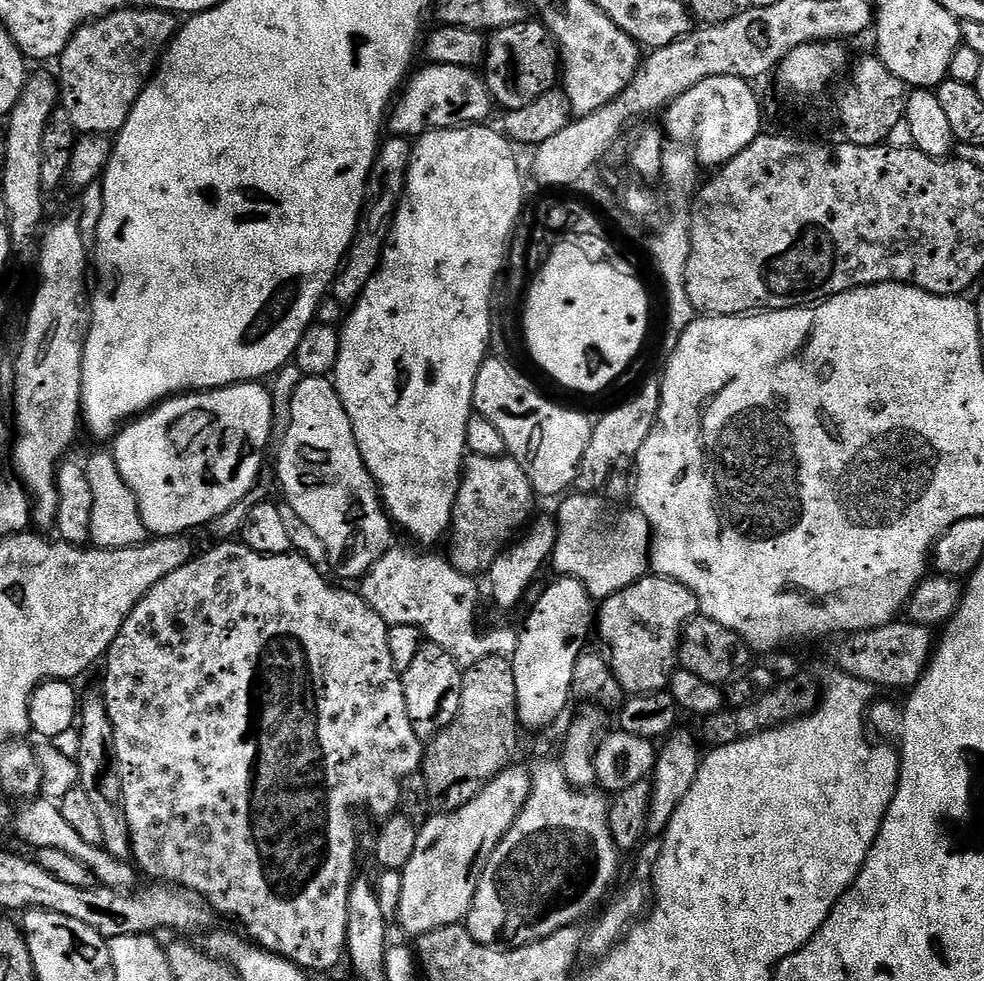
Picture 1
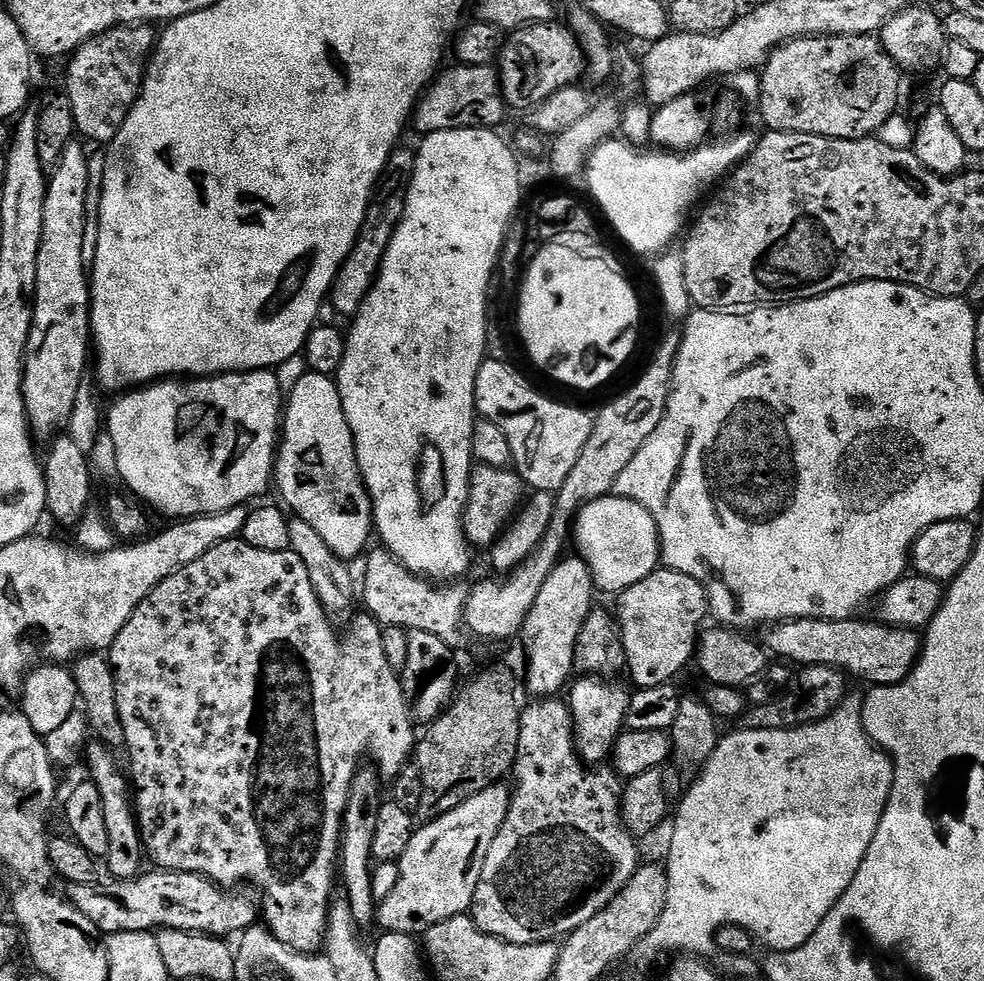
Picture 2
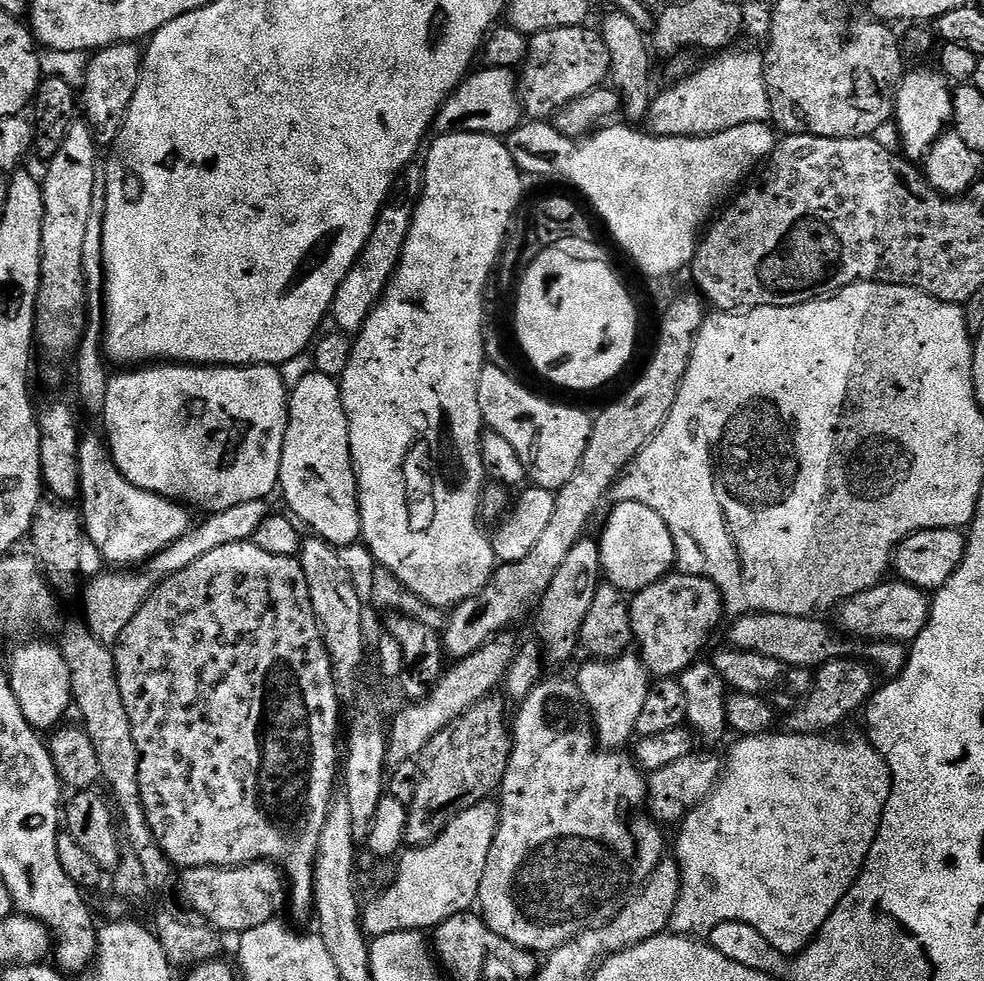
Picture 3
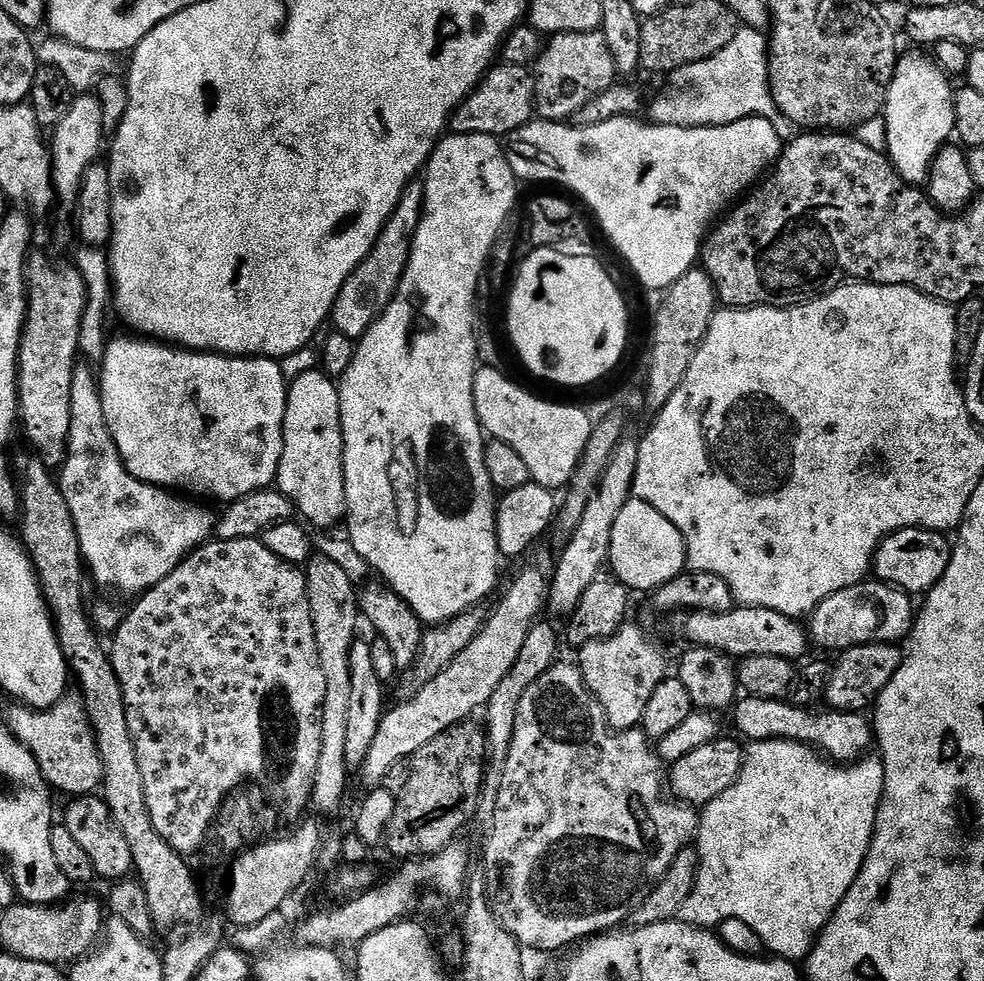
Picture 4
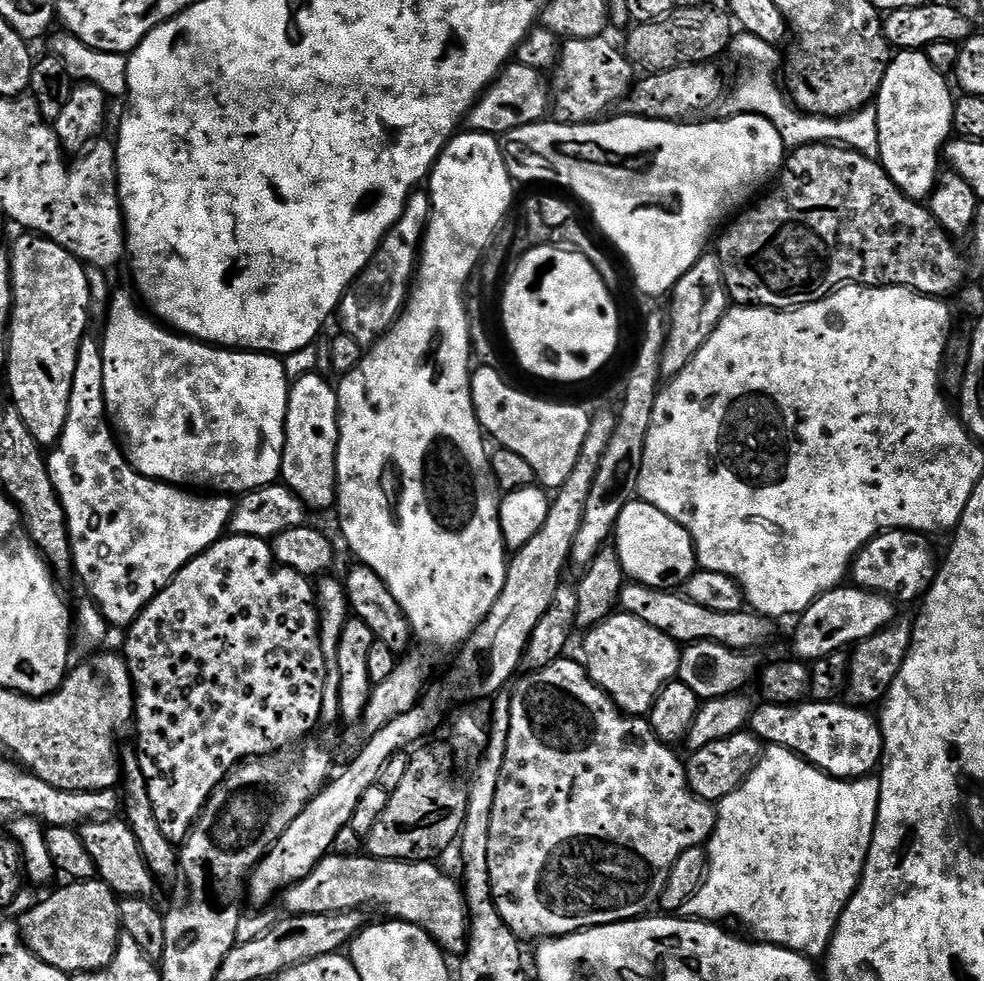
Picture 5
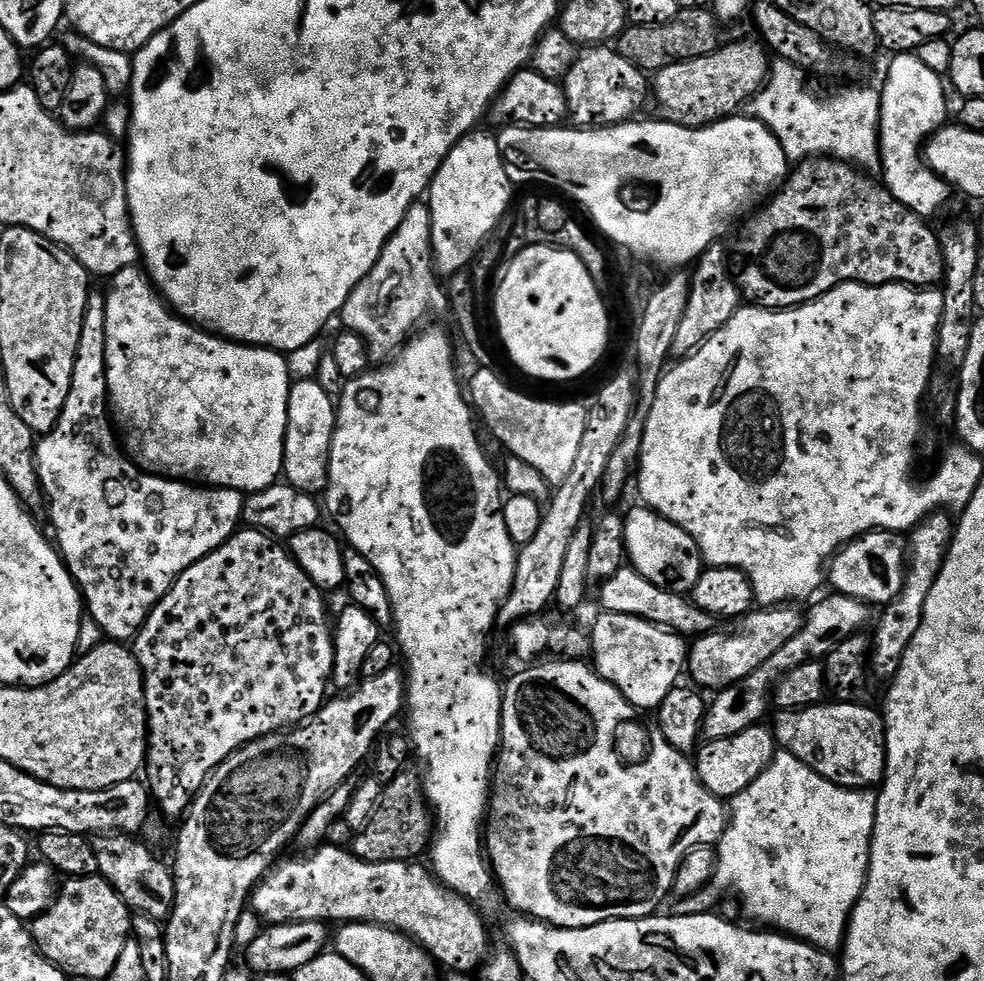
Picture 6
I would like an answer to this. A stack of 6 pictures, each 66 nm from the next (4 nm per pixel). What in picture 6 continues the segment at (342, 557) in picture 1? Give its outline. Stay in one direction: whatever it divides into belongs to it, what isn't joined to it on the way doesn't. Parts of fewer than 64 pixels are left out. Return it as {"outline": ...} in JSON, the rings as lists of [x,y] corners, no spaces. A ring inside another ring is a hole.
{"outline":[[[296,380],[288,395],[288,429],[284,439],[284,471],[283,479],[294,485],[298,490],[320,494],[328,487],[328,459],[332,449],[332,439],[336,433],[336,409],[334,397],[322,390],[319,382],[310,380]]]}

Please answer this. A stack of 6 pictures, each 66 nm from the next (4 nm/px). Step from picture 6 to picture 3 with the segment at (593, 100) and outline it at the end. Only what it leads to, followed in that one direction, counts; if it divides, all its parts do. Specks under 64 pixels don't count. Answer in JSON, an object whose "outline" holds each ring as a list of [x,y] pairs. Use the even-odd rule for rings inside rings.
{"outline":[[[592,26],[546,30],[531,37],[524,63],[518,69],[520,107],[532,122],[548,122],[562,106],[590,94],[610,76],[610,54],[599,31]]]}

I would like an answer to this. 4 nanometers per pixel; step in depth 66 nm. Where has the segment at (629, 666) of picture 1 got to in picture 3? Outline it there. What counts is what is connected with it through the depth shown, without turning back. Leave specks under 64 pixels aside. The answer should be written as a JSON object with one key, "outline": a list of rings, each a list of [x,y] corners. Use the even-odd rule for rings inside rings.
{"outline":[[[679,570],[664,575],[652,585],[646,586],[640,592],[631,597],[630,622],[632,623],[632,635],[635,643],[640,644],[639,655],[648,668],[649,673],[656,678],[676,678],[681,672],[686,671],[691,664],[701,659],[704,643],[708,635],[720,624],[720,619],[726,616],[724,611],[724,599],[714,582],[710,582],[701,576],[687,576]]]}

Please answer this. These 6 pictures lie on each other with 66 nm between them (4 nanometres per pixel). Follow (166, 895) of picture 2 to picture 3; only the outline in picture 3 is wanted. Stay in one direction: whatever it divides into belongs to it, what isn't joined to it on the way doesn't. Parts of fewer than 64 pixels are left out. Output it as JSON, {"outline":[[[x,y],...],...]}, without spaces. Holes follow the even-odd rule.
{"outline":[[[257,862],[239,864],[236,868],[185,868],[179,875],[181,898],[217,933],[239,934],[254,930],[254,926],[262,926],[262,922],[270,922],[277,915],[282,872],[274,864]]]}

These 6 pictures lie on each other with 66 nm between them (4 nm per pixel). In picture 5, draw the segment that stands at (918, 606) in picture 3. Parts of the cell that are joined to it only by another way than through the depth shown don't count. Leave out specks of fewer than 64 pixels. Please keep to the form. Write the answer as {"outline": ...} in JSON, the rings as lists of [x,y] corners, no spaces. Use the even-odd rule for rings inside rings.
{"outline":[[[841,586],[822,593],[807,610],[801,612],[796,624],[796,637],[792,640],[795,659],[811,662],[830,656],[833,652],[844,652],[860,641],[884,631],[897,619],[897,605],[893,597],[883,592],[871,592],[859,586]]]}

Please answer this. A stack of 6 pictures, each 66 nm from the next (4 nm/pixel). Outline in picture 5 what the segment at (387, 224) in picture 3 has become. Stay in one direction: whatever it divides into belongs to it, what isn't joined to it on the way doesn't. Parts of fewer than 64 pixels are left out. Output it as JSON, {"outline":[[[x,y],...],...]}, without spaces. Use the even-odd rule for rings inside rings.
{"outline":[[[424,190],[411,192],[398,222],[384,235],[372,261],[361,270],[360,277],[345,290],[344,297],[340,299],[339,327],[361,346],[372,346],[387,336],[403,311],[417,278],[420,245],[424,242],[424,232],[432,213],[431,195]]]}

